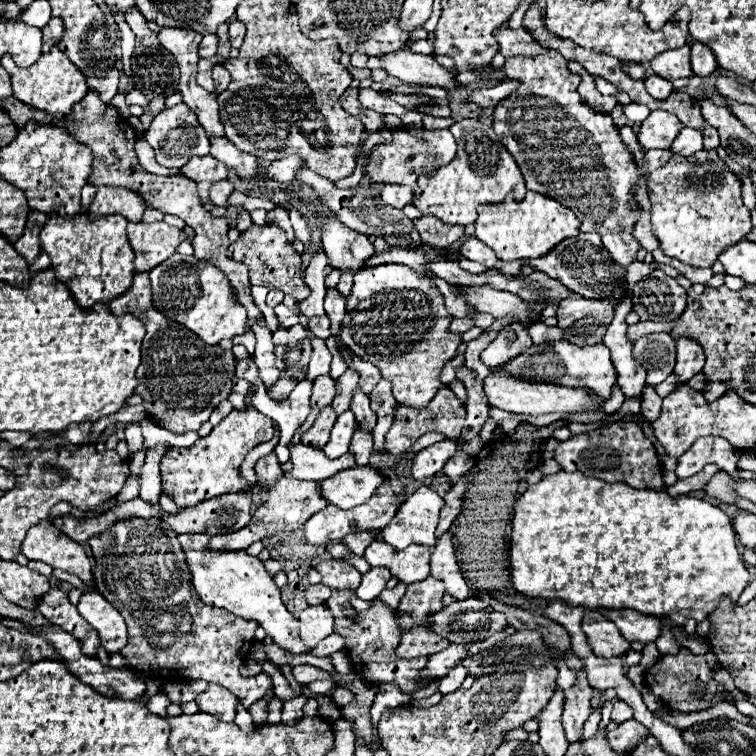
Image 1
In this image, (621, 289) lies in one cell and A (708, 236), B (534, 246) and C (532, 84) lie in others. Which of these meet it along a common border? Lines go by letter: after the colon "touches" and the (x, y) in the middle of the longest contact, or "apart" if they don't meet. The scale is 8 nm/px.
A: apart
B: touches (554, 246)
C: touches (607, 250)

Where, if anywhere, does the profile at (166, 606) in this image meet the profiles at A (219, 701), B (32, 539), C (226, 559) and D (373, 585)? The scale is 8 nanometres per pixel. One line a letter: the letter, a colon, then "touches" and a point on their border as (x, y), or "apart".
A: touches (227, 689)
B: touches (94, 578)
C: touches (199, 595)
D: apart

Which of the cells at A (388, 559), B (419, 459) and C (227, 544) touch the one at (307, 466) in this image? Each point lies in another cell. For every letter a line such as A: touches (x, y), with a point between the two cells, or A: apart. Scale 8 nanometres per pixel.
A: apart
B: apart
C: touches (300, 479)

